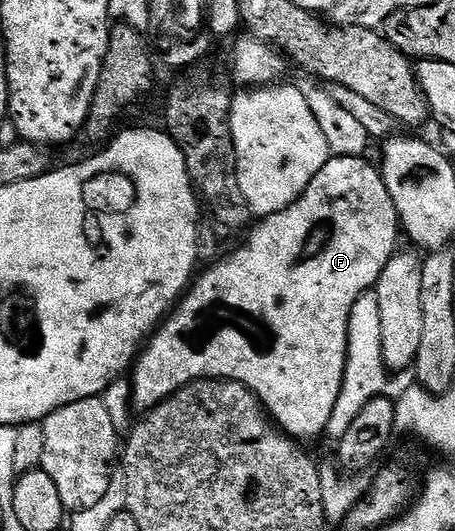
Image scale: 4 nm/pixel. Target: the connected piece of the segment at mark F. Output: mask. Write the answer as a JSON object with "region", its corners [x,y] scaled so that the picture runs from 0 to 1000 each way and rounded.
{"region":[[[741,294],[721,299],[719,309],[705,318],[705,326],[697,326],[697,333],[688,333],[688,341],[655,379],[618,394],[618,401],[600,401],[571,411],[549,429],[547,441],[532,452],[536,458],[519,473],[508,473],[501,480],[497,475],[479,493],[446,510],[448,518],[437,514],[422,524],[420,539],[402,550],[400,563],[376,580],[349,621],[323,640],[314,659],[305,665],[305,674],[292,685],[284,719],[288,723],[288,757],[299,776],[332,774],[407,725],[431,721],[437,714],[510,714],[523,721],[536,721],[569,750],[580,774],[602,791],[624,819],[635,819],[651,831],[668,831],[666,827],[692,827],[716,814],[723,785],[732,785],[732,770],[741,763],[741,748],[749,740],[749,725],[758,710],[763,652],[767,650],[767,597],[776,589],[776,574],[785,574],[785,559],[793,559],[804,548],[822,542],[846,499],[855,499],[855,492],[879,463],[875,458],[877,443],[881,450],[881,422],[873,386],[864,382],[864,371],[855,371],[855,356],[846,348],[835,316],[826,309],[822,315],[820,309],[804,307],[804,303],[804,298],[785,294]]]}

